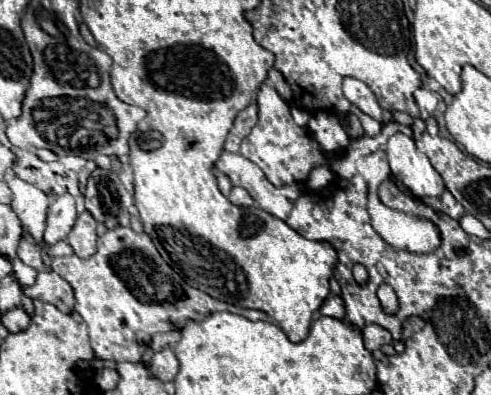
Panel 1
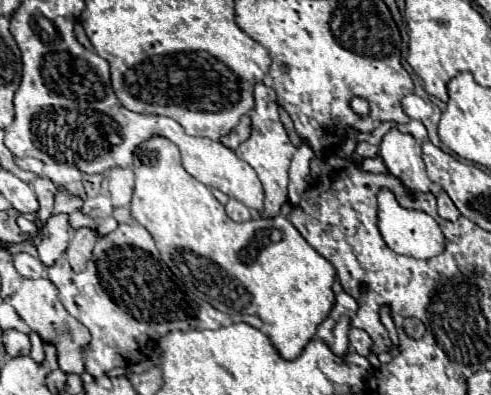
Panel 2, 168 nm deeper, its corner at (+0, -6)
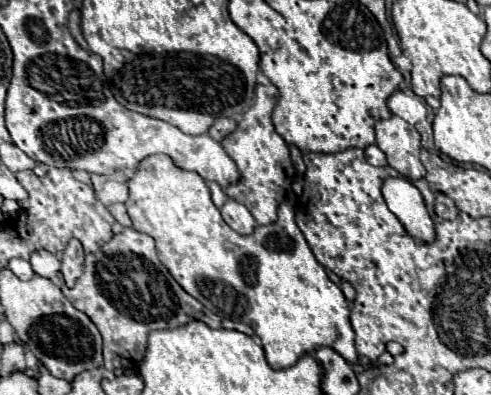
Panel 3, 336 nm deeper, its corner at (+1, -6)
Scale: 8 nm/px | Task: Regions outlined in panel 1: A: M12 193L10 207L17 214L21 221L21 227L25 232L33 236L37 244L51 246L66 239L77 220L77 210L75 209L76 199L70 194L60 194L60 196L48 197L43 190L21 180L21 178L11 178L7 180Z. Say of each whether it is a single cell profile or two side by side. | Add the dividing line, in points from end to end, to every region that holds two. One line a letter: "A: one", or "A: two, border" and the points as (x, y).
A: two, border (50, 197), (42, 236), (45, 243)

